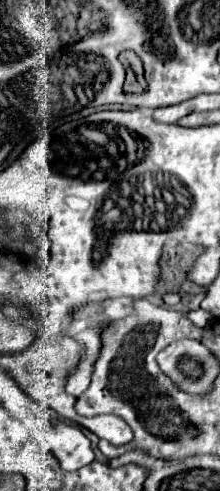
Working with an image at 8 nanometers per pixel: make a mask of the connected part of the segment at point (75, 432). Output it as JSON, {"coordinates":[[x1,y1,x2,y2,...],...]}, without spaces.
{"coordinates":[[57,421,51,433,51,451,65,471,75,471,95,460,91,443,85,433,63,421]]}

